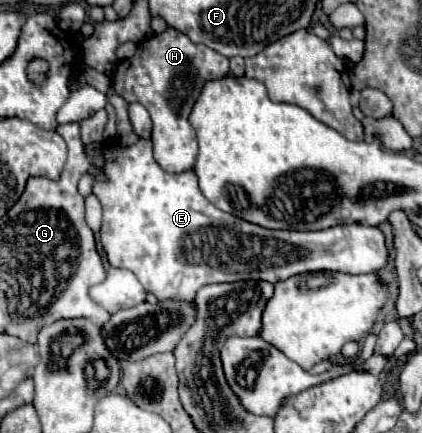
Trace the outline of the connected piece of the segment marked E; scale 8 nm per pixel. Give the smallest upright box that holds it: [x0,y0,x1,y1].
[94,140,388,302]

